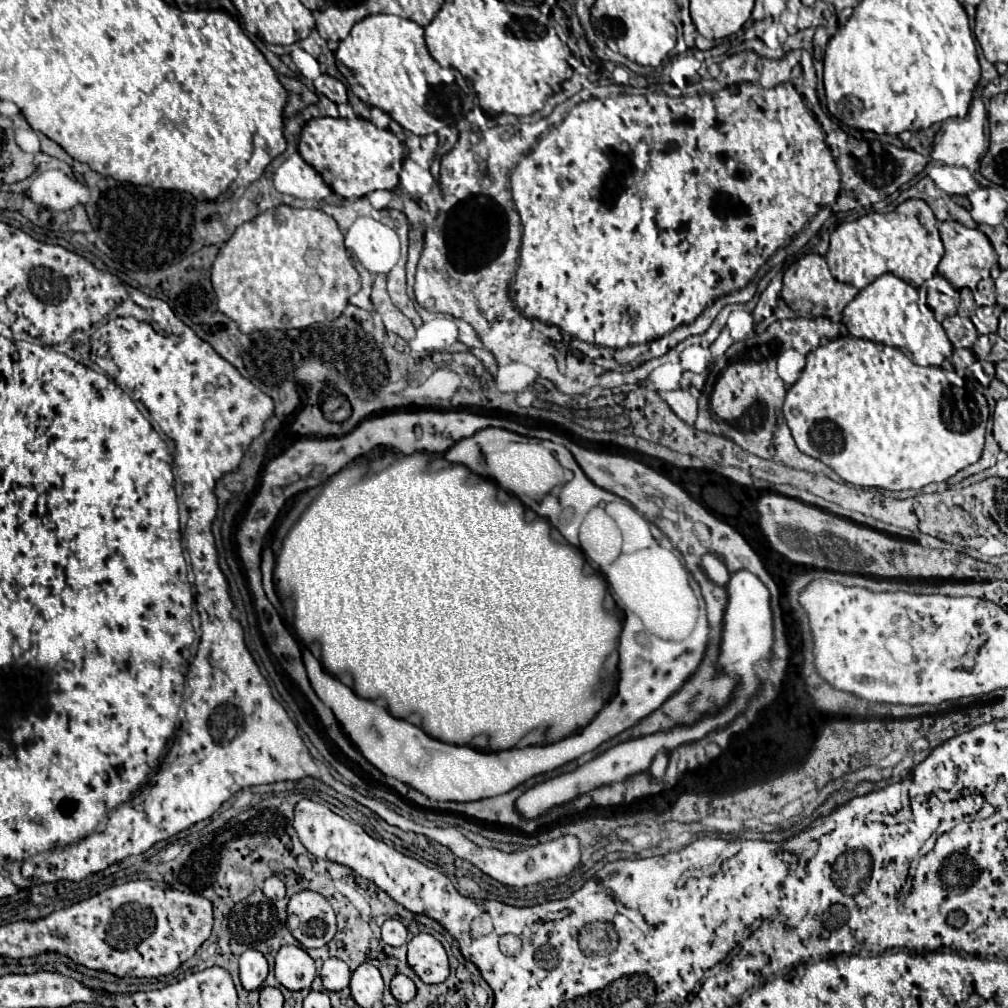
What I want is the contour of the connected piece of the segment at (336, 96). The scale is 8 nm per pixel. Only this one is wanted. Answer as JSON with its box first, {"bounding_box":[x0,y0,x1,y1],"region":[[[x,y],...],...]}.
{"bounding_box":[315,75,347,105],"region":[[[319,75],[319,79],[315,79],[315,89],[333,103],[347,105],[347,89],[339,79],[333,79],[329,75]]]}

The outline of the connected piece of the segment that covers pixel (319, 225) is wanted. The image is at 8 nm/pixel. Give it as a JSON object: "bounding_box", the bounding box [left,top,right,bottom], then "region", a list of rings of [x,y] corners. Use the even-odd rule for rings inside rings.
{"bounding_box":[211,205,361,333],"region":[[[279,205],[243,223],[233,237],[219,249],[211,267],[211,283],[217,295],[217,307],[233,319],[241,333],[305,329],[313,323],[337,319],[349,297],[361,289],[361,277],[345,249],[343,233],[335,219],[321,209],[295,209]]]}

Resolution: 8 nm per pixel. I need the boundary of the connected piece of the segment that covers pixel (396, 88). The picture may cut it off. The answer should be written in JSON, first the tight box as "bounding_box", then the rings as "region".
{"bounding_box":[335,15,461,135],"region":[[[367,15],[351,29],[349,37],[339,43],[339,49],[335,51],[335,59],[339,65],[337,69],[347,79],[351,91],[363,103],[383,109],[403,129],[415,135],[437,133],[443,125],[453,125],[453,121],[461,117],[461,99],[459,99],[459,87],[455,83],[453,69],[441,67],[429,55],[423,39],[423,27],[419,27],[411,19],[403,19],[397,15]]]}

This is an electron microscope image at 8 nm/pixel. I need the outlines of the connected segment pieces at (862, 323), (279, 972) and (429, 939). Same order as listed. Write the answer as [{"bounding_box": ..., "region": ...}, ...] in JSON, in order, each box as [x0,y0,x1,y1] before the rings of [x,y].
[{"bounding_box":[843,273,953,365],"region":[[[885,273],[869,287],[861,289],[861,293],[845,307],[843,323],[855,337],[873,339],[903,349],[915,365],[941,365],[947,357],[951,357],[953,345],[931,308],[924,304],[927,303],[926,296],[924,286],[917,290],[893,273]]]},{"bounding_box":[275,945,315,991],"region":[[[283,945],[275,957],[275,979],[289,991],[309,989],[315,979],[315,963],[295,945]]]},{"bounding_box":[407,933,449,983],"region":[[[419,933],[407,945],[407,961],[423,983],[443,983],[447,979],[449,959],[443,945],[433,935]]]}]

